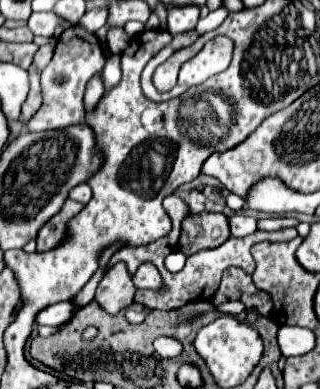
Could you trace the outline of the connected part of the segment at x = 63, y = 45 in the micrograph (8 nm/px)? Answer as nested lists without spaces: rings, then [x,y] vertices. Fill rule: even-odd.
[[[72,26],[62,32],[58,38],[54,56],[50,64],[42,72],[42,92],[44,102],[40,110],[28,122],[30,132],[40,130],[60,130],[76,124],[86,124],[86,108],[84,108],[84,90],[88,80],[104,68],[104,52],[100,48],[98,38],[92,32],[86,32],[80,26]]]

